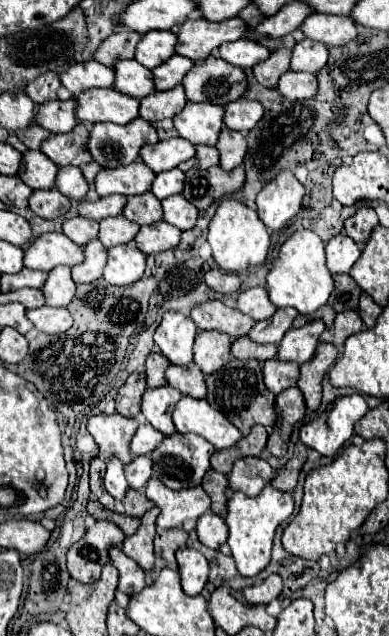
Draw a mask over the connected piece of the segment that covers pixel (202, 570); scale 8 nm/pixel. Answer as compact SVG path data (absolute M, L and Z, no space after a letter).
M179 549L177 565L179 565L183 591L187 595L199 595L207 583L207 575L209 575L207 559L195 549Z

